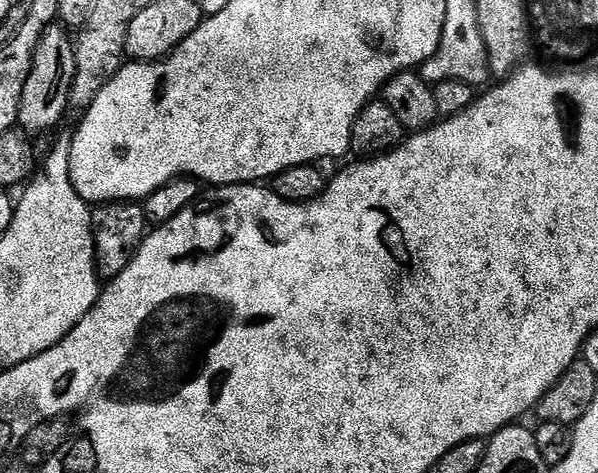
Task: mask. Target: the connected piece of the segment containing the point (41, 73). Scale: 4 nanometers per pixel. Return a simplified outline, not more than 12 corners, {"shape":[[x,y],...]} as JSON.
{"shape":[[50,26],[34,53],[17,124],[29,136],[69,114],[76,48]]}

